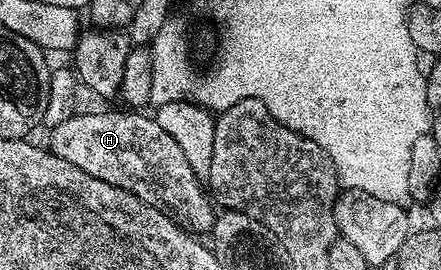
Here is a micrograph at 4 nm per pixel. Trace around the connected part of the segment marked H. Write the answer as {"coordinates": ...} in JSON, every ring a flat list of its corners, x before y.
{"coordinates":[[135,109,121,111,101,111,99,113,74,113,67,120,50,128,48,148,65,161,78,165,85,173,91,173,101,181,115,185,125,192,131,192,147,205,165,212,181,227,195,235,212,232,216,219,214,204,208,197,199,178,193,173,180,146,173,136,167,134,150,114]]}

